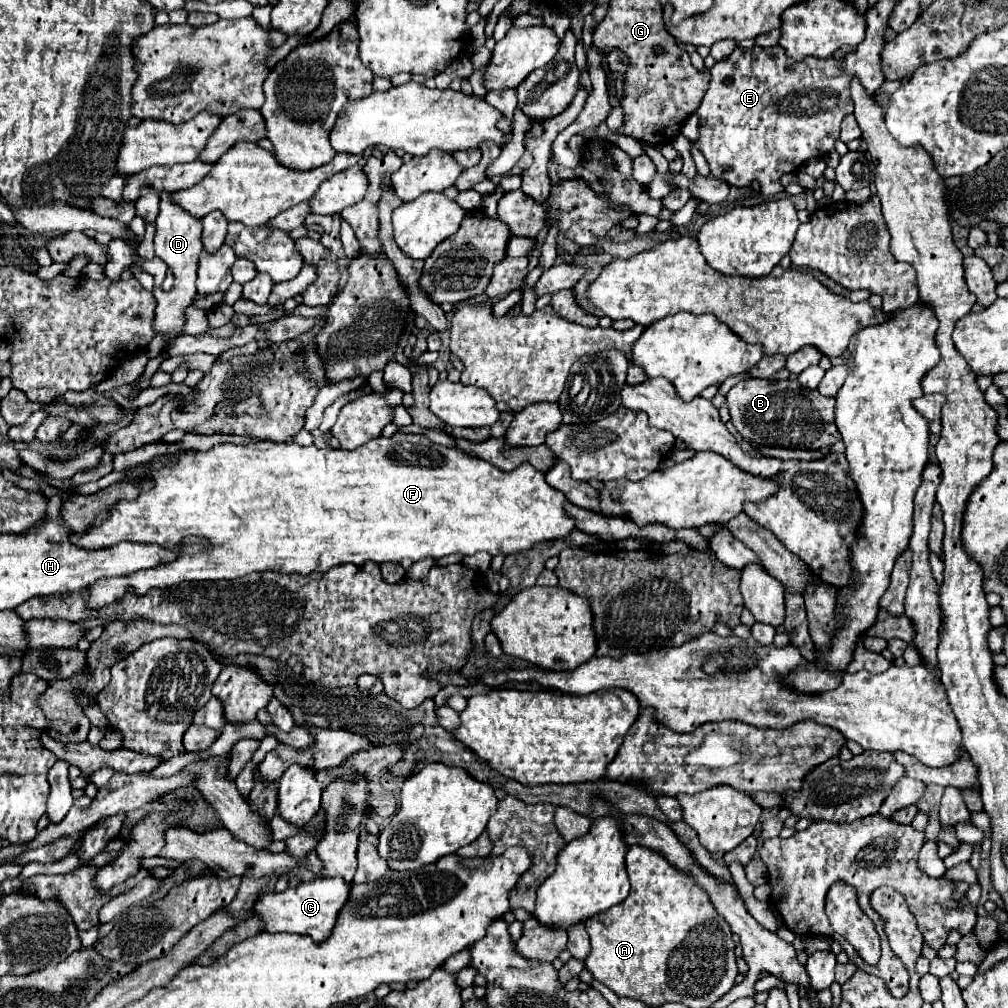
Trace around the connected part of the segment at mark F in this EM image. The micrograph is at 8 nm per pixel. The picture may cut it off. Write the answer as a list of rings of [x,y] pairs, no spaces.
[[[397,431],[393,437],[377,437],[371,439],[369,443],[353,449],[353,451],[345,451],[345,449],[319,449],[315,445],[311,447],[301,447],[297,443],[265,443],[265,441],[257,441],[257,443],[247,443],[247,445],[235,445],[235,443],[219,443],[215,447],[211,447],[209,451],[177,451],[173,453],[175,463],[169,467],[161,467],[161,469],[147,469],[149,465],[145,463],[137,473],[129,473],[129,483],[137,483],[139,479],[153,479],[153,489],[143,491],[137,495],[137,499],[127,501],[121,499],[113,505],[113,509],[109,509],[109,517],[107,519],[97,519],[93,521],[93,525],[85,531],[85,533],[73,533],[69,537],[69,541],[81,549],[105,549],[105,547],[113,547],[121,541],[131,541],[131,543],[155,543],[159,547],[165,549],[175,549],[183,543],[185,537],[203,537],[207,539],[207,547],[201,547],[197,543],[189,543],[185,545],[185,549],[177,555],[175,561],[167,563],[167,565],[157,565],[145,571],[137,571],[125,577],[117,577],[117,579],[101,579],[97,583],[93,583],[87,591],[87,609],[101,609],[109,603],[121,601],[127,593],[135,593],[135,595],[145,595],[149,589],[167,589],[173,585],[179,585],[183,581],[217,581],[217,579],[237,579],[243,575],[249,575],[253,571],[281,571],[281,573],[301,573],[301,575],[309,575],[309,573],[325,573],[329,567],[333,565],[341,565],[341,563],[353,563],[353,565],[363,565],[365,561],[375,561],[375,563],[387,563],[387,561],[401,561],[405,557],[409,557],[411,561],[421,561],[425,557],[445,557],[451,553],[463,553],[463,555],[475,555],[479,551],[487,551],[491,555],[499,555],[499,553],[517,553],[517,551],[527,551],[533,545],[541,543],[541,541],[551,541],[551,539],[563,539],[567,537],[573,527],[575,521],[565,513],[563,505],[567,501],[567,497],[553,489],[547,481],[545,475],[541,471],[535,471],[533,465],[519,465],[517,469],[505,473],[497,467],[493,467],[491,463],[487,463],[485,459],[477,459],[477,457],[469,457],[465,453],[461,453],[459,449],[447,449],[447,447],[439,447],[437,443],[431,443],[425,435],[415,435],[415,433],[401,433]]]

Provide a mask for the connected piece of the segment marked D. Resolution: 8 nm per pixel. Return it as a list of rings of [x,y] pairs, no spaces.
[[[171,195],[161,197],[161,211],[157,217],[157,233],[155,233],[155,255],[167,263],[171,273],[175,275],[175,283],[169,291],[163,291],[161,287],[153,287],[153,297],[157,299],[157,309],[153,317],[153,331],[157,335],[163,335],[163,347],[161,353],[167,355],[167,349],[171,347],[173,339],[183,335],[185,327],[185,309],[193,305],[197,289],[197,263],[201,253],[201,221],[193,221],[189,213],[183,209],[177,209],[173,201],[169,201]]]

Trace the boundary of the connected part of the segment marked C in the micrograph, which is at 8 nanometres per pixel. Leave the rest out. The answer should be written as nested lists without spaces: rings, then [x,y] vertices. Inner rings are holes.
[[[317,877],[311,883],[301,883],[297,887],[287,887],[281,893],[265,893],[255,901],[253,913],[263,921],[265,933],[297,933],[309,935],[313,941],[321,943],[329,937],[341,905],[349,897],[349,885],[341,877]]]

